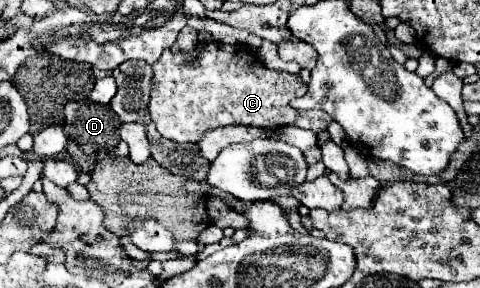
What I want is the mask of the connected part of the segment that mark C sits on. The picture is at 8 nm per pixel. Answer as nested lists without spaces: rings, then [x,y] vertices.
[[[211,42],[204,44],[204,47],[199,43],[191,51],[165,50],[153,64],[153,72],[151,100],[147,110],[157,126],[157,132],[177,144],[197,142],[207,130],[229,124],[257,126],[265,132],[297,126],[319,136],[333,122],[333,118],[323,110],[301,112],[291,108],[289,100],[305,94],[307,84],[299,74],[265,68],[247,44],[227,46]]]

